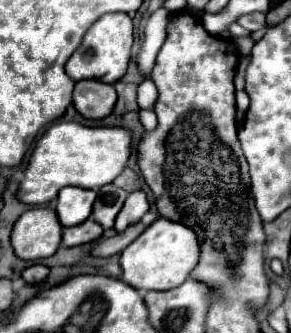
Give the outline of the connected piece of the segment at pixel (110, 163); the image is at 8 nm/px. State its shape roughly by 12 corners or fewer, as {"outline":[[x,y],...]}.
{"outline":[[50,126],[18,198],[52,202],[96,190],[132,154],[124,126]]}

